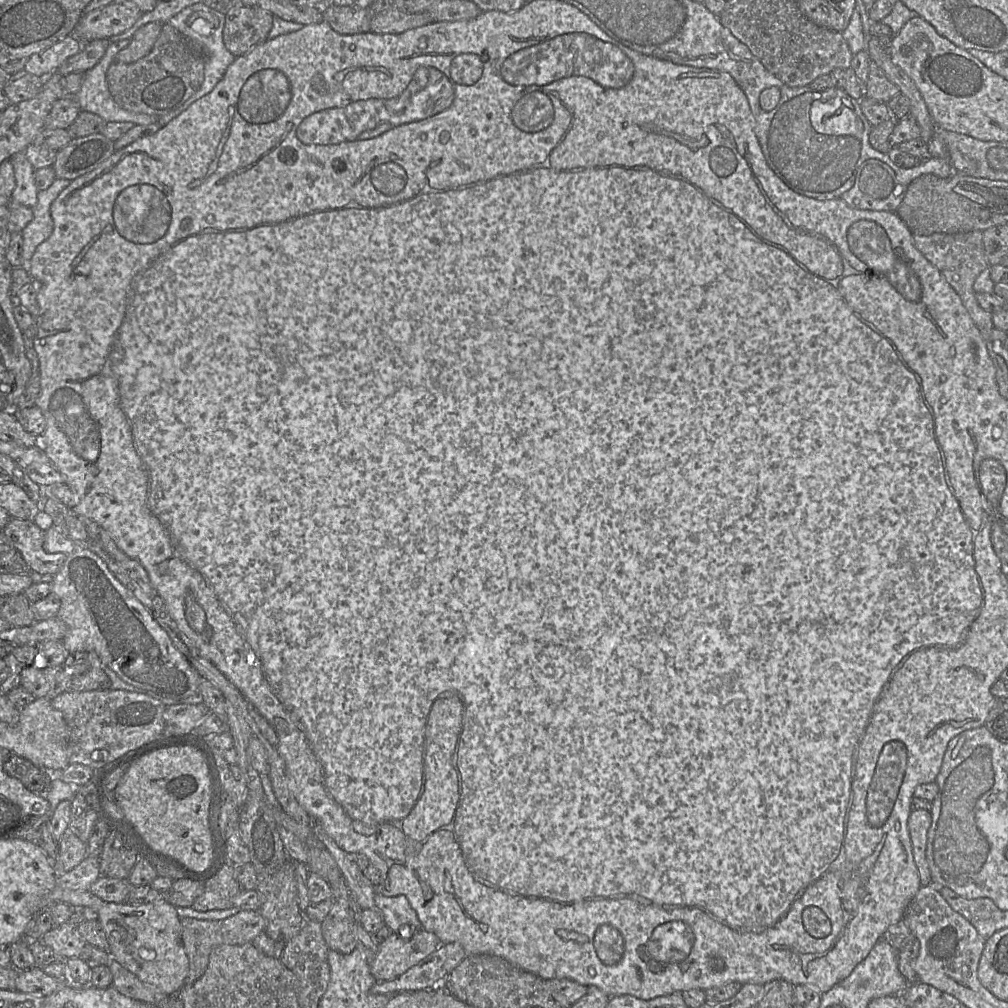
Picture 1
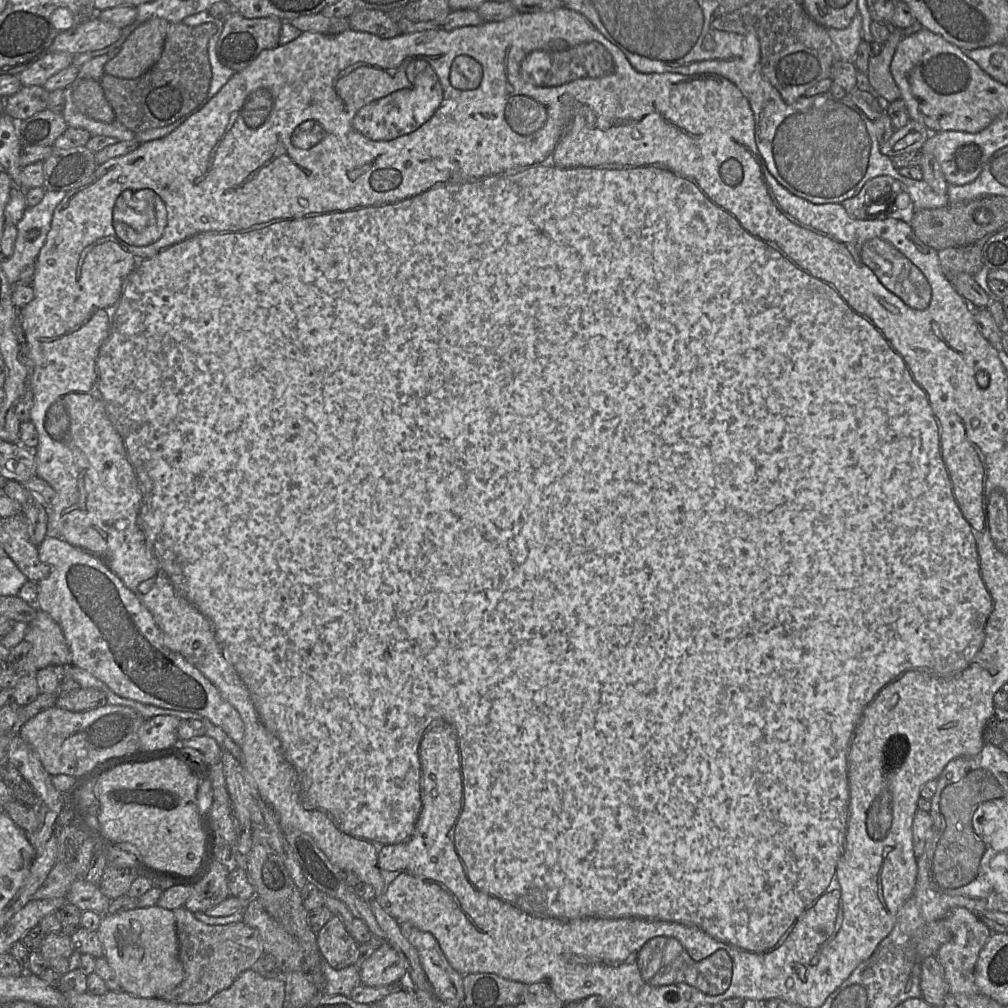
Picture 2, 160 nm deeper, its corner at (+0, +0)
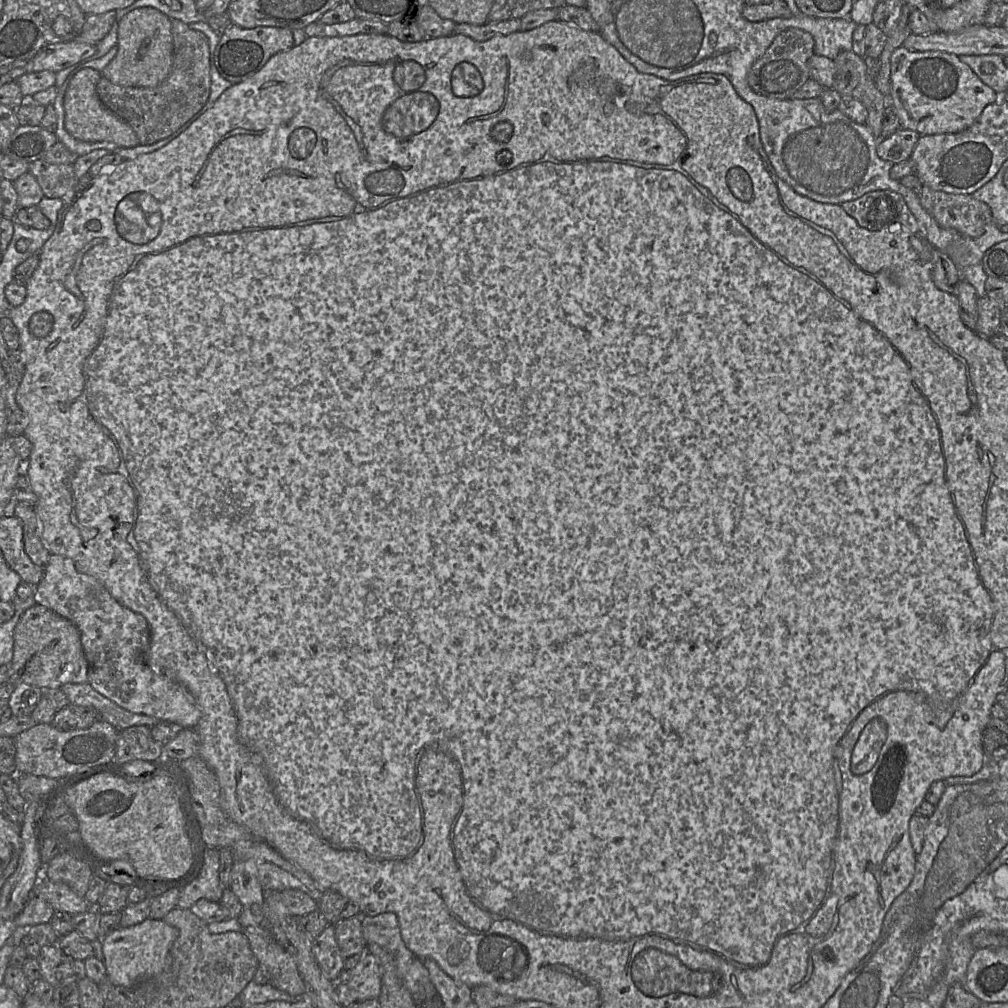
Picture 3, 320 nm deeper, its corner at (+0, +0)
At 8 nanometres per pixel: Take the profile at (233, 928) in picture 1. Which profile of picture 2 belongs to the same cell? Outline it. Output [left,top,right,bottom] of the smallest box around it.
[163,907,263,1004]

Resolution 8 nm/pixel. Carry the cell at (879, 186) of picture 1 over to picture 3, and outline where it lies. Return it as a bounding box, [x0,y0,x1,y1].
[840,190,919,234]

